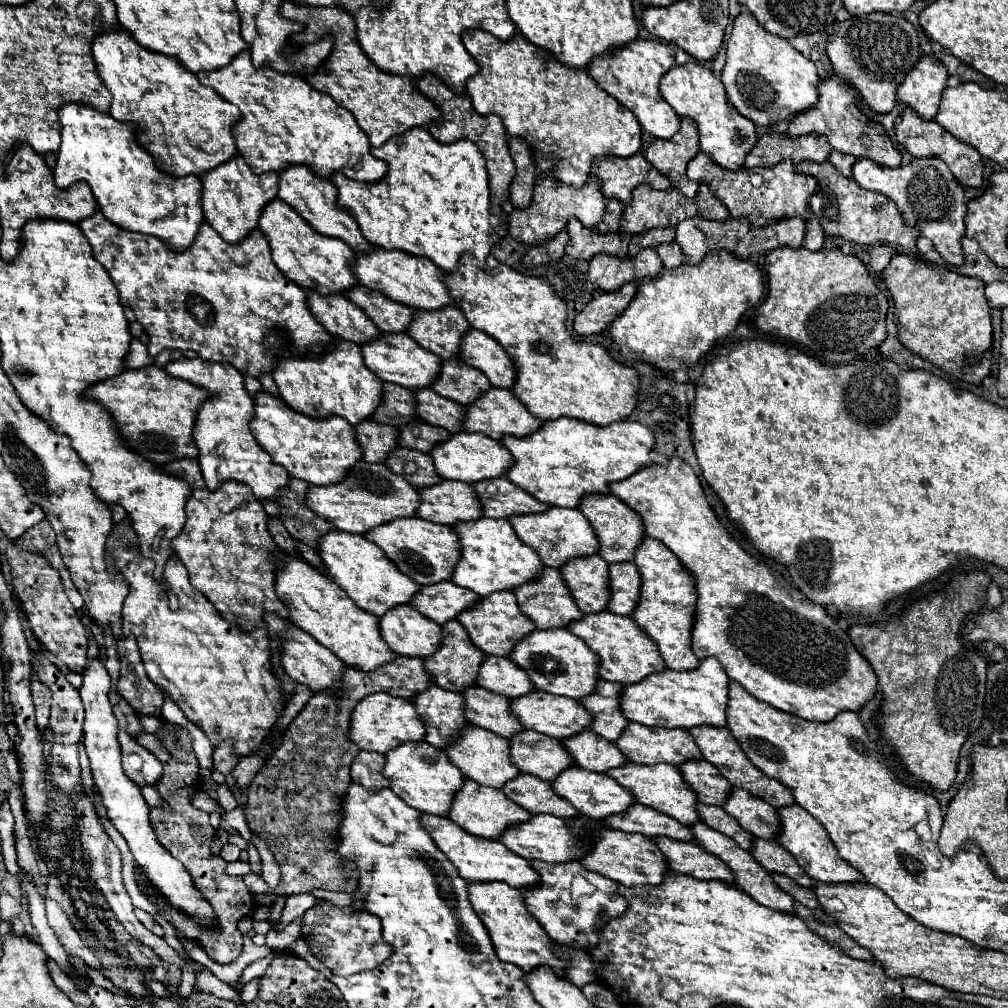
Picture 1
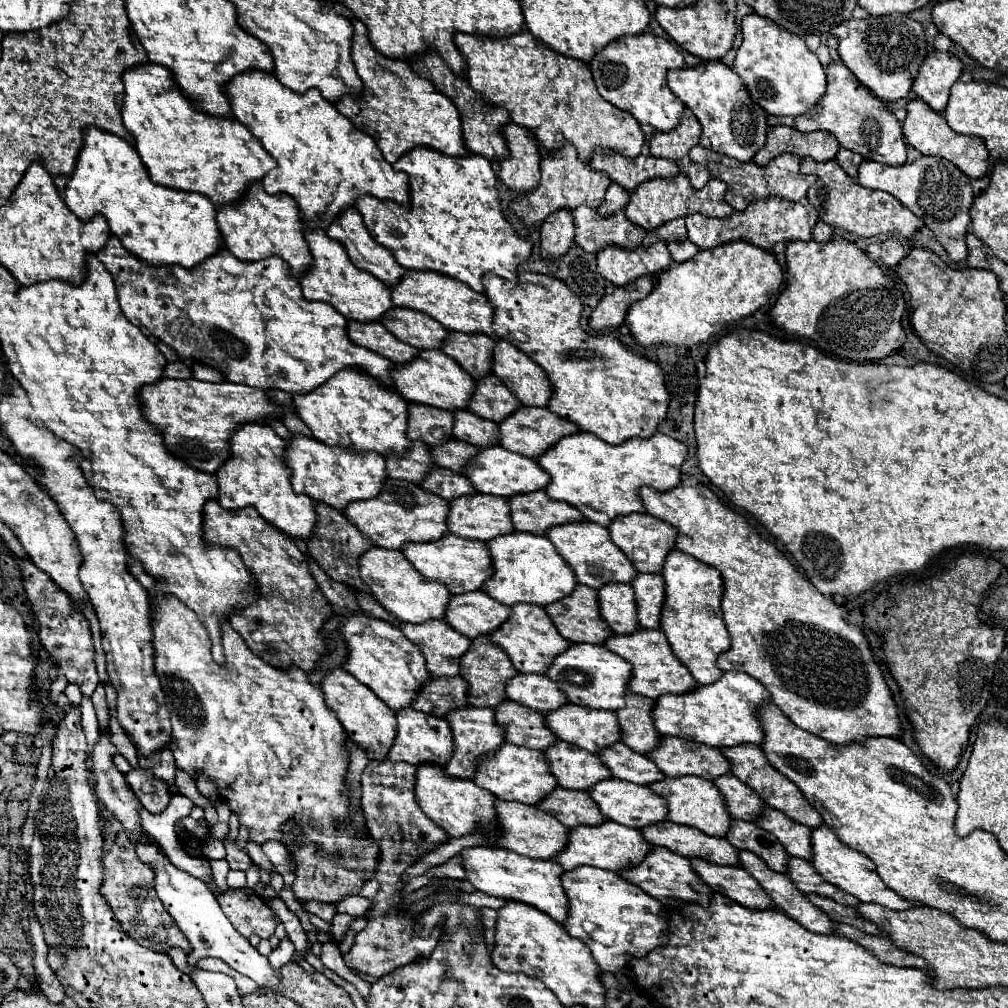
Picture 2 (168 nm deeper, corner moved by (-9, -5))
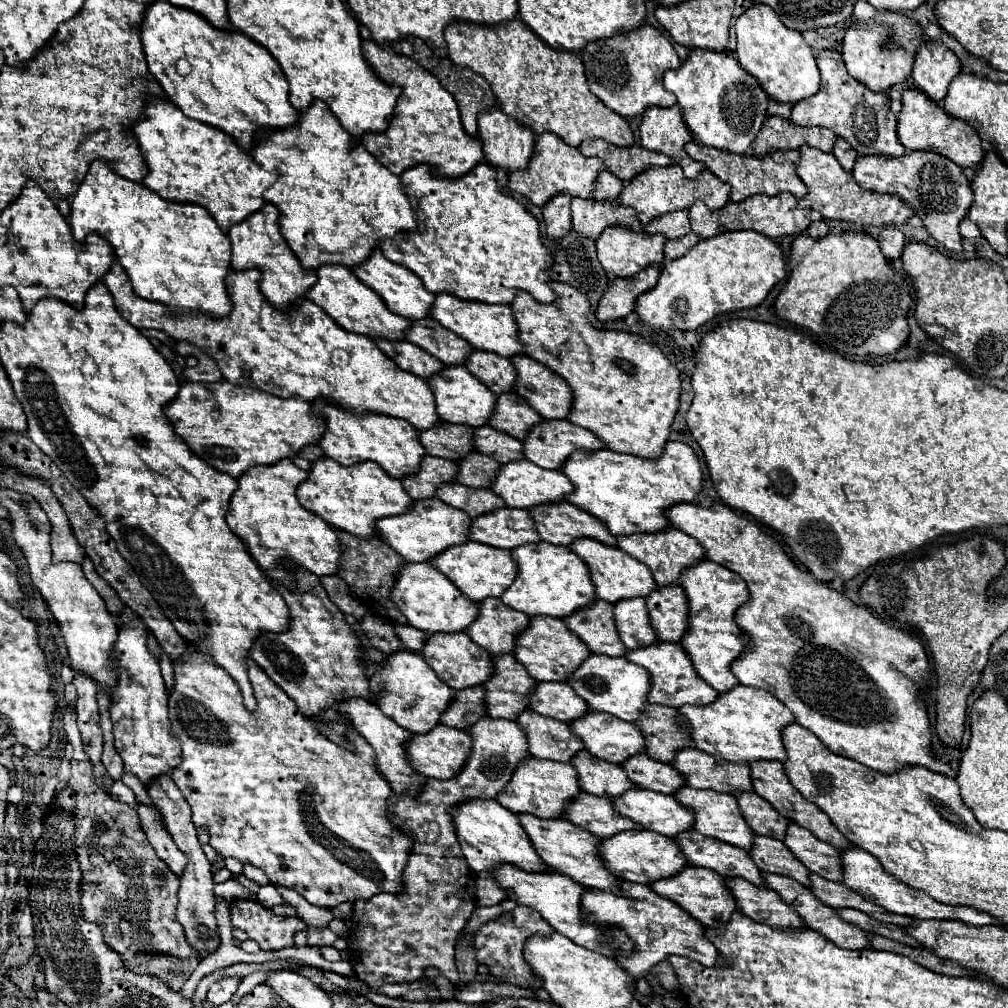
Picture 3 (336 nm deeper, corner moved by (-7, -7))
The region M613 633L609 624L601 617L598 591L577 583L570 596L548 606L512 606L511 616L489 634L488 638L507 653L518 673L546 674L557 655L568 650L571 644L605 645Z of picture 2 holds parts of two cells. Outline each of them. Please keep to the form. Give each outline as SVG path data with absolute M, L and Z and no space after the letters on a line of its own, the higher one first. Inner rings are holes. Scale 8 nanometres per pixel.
M577 583L570 596L544 607L561 636L572 644L605 645L613 630L601 617L598 591Z
M531 604L512 606L511 616L488 638L507 653L513 666L522 674L546 674L557 655L568 650L572 644L561 636L544 607Z

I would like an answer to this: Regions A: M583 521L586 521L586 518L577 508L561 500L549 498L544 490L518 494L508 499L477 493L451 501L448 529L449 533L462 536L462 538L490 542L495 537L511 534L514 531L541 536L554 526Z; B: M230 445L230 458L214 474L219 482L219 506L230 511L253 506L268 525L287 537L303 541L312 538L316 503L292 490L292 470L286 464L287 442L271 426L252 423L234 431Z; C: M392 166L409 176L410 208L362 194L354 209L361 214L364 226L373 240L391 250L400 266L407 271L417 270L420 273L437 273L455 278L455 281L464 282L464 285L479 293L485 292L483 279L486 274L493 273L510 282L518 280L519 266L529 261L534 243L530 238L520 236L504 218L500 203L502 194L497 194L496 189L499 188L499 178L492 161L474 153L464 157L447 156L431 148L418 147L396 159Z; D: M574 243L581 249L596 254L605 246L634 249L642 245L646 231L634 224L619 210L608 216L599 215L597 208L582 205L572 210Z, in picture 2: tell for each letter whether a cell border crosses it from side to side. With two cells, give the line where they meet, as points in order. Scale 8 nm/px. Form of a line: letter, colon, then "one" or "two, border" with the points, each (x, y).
A: two, border (508, 499), (512, 525), (515, 530)
B: one
C: one
D: one

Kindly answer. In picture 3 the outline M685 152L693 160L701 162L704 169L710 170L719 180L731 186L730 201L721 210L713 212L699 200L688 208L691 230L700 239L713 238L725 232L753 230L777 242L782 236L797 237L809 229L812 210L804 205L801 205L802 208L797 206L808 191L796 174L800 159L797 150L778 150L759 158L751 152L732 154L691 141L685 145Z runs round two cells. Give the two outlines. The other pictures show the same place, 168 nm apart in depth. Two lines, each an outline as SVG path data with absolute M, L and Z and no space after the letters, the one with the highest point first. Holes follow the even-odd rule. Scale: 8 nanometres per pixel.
M691 141L685 145L685 152L693 160L701 162L704 169L710 170L719 180L730 184L730 202L743 202L755 194L774 196L782 193L791 193L795 199L801 201L808 191L803 180L796 174L796 166L800 159L800 153L797 150L778 150L769 156L759 158L752 155L751 152L732 154Z
M782 193L774 196L765 194L755 194L743 200L743 202L728 202L724 208L713 212L703 202L696 200L691 207L688 208L690 227L696 236L700 239L713 238L718 234L739 230L753 230L759 232L763 236L767 236L773 241L778 241L782 236L797 237L806 233L811 224L811 211L809 207L801 205L798 199L791 193Z

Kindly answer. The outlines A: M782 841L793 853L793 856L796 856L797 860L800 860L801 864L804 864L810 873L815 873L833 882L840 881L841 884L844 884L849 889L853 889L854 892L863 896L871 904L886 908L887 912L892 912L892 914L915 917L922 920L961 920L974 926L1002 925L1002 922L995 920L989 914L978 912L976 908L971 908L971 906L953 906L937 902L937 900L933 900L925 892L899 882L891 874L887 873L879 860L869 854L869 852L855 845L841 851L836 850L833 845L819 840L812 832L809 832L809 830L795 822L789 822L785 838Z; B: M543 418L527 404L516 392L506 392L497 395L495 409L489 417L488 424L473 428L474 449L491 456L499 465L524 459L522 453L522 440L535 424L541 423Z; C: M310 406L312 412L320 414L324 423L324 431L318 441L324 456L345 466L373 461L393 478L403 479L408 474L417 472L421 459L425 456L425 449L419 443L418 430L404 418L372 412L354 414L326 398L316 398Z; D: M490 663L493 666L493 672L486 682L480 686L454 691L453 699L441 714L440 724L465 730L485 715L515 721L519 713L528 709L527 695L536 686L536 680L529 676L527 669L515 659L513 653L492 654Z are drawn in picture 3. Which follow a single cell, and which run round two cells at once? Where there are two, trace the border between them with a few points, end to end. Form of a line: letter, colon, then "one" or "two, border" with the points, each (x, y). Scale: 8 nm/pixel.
A: two, border (840, 851), (840, 866), (841, 880)
B: two, border (487, 424), (504, 431), (521, 441)
C: one
D: two, border (482, 684), (484, 688), (483, 702), (487, 714)

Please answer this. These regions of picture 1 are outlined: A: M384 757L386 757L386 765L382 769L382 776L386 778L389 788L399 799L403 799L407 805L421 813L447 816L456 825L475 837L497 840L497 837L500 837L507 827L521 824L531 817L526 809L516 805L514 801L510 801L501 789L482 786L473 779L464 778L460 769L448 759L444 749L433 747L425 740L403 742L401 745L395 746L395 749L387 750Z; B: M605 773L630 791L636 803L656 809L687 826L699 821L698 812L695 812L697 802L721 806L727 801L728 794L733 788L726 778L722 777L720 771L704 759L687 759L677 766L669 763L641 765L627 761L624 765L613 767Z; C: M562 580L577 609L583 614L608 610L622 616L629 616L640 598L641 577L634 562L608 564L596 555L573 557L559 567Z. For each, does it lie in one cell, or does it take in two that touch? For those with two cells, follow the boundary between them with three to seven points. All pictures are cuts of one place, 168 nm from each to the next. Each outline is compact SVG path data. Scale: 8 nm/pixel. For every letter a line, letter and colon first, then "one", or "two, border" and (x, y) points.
A: two, border (464, 778), (452, 797), (447, 815)
B: two, border (677, 765), (683, 781), (697, 801)
C: two, border (608, 564), (606, 566), (607, 609)

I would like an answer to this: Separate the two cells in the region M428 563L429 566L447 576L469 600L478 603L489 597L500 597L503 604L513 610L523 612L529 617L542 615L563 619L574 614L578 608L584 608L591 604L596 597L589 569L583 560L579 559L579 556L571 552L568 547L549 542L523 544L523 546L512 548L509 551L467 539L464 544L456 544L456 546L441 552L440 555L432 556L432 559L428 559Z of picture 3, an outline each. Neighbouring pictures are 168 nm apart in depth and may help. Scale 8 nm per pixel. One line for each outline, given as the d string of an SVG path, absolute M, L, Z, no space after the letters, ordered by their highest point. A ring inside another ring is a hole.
M468 539L464 544L456 544L440 555L432 556L432 559L428 559L428 563L447 576L466 598L475 603L489 597L501 597L517 575L517 567L509 550L490 547Z
M540 541L512 548L510 554L517 567L517 575L500 597L509 608L529 617L542 615L563 619L595 600L589 569L568 547Z

